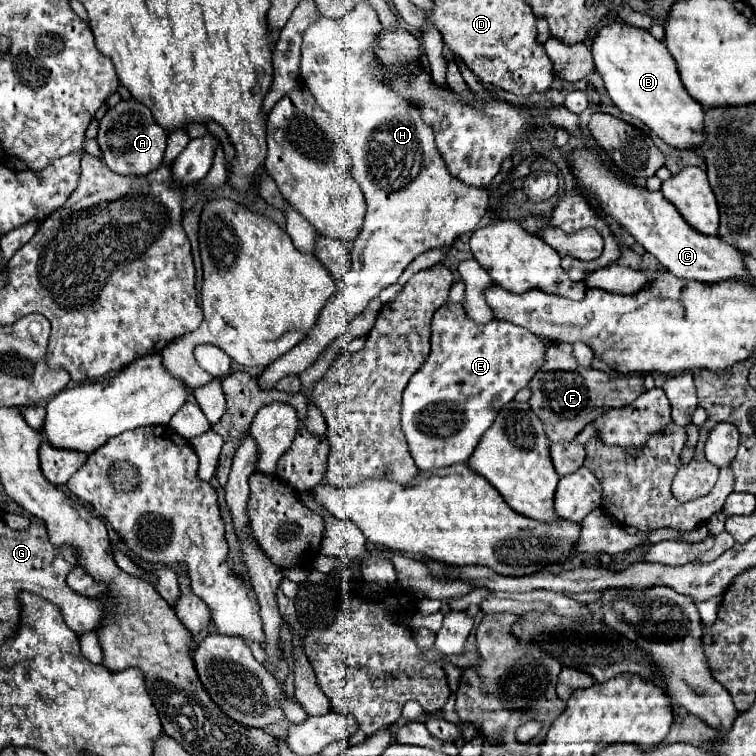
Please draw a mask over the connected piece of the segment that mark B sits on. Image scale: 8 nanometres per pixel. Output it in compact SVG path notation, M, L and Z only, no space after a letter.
M614 19L598 29L590 53L596 73L602 77L610 99L620 111L640 119L672 147L690 149L702 145L704 107L686 93L672 55L662 41L650 35L650 31Z

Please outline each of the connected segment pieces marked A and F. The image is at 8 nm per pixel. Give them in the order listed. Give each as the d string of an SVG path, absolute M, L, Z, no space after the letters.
M126 99L106 111L106 115L100 119L100 131L96 139L102 151L104 163L114 173L146 175L162 165L168 133L156 123L156 119L152 117L152 111L144 103Z
M550 343L546 347L544 365L534 373L528 389L532 391L528 405L544 423L544 433L550 441L572 441L584 425L592 423L606 409L630 405L644 391L642 377L614 379L602 371L578 367L570 343Z

